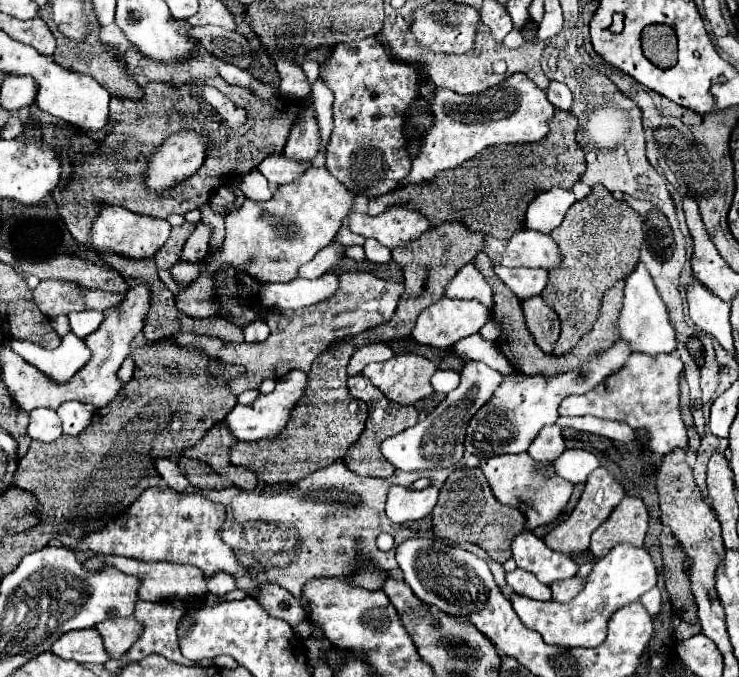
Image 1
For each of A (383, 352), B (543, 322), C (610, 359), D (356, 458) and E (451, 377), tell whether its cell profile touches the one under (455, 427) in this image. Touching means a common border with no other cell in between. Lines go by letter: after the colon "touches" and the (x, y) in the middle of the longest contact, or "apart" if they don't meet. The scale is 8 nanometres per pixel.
A: apart
B: apart
C: touches (488, 401)
D: touches (391, 436)
E: touches (455, 388)

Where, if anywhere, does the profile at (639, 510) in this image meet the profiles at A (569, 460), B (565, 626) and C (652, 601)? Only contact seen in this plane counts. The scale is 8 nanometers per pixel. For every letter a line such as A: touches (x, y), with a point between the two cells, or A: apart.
A: apart
B: touches (619, 544)
C: apart

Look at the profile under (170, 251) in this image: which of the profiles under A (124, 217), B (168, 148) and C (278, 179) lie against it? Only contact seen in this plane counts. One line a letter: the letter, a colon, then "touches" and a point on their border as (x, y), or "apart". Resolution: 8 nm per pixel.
A: touches (165, 242)
B: apart
C: apart

